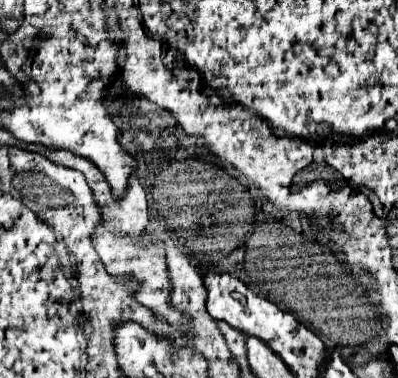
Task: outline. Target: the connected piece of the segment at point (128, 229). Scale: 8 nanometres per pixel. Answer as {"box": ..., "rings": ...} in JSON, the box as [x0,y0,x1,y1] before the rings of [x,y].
{"box":[31,143,181,321],"rings":[[[31,143],[31,151],[47,155],[47,159],[51,159],[53,163],[77,169],[87,177],[87,183],[93,189],[97,205],[101,207],[101,213],[103,213],[103,223],[93,233],[93,245],[95,245],[99,259],[103,261],[105,269],[107,269],[107,273],[111,273],[111,275],[125,275],[125,273],[133,275],[135,279],[145,283],[145,287],[141,287],[137,291],[137,301],[141,301],[143,305],[149,305],[155,313],[161,313],[161,317],[169,317],[169,321],[181,321],[181,313],[173,313],[173,309],[169,309],[169,295],[167,295],[169,293],[169,277],[167,277],[167,269],[165,269],[165,253],[161,253],[161,249],[153,249],[153,245],[145,245],[145,247],[137,245],[137,237],[141,237],[141,233],[149,221],[145,191],[143,191],[137,175],[133,173],[129,177],[125,197],[117,199],[117,197],[113,197],[111,187],[105,181],[103,173],[91,161],[77,157],[69,151],[55,151],[49,147],[41,147],[37,143]]]}

